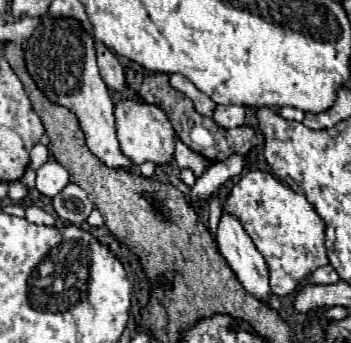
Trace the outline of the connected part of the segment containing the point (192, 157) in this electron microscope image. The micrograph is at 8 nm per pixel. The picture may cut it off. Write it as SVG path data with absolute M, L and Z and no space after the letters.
M179 138L175 140L175 160L177 160L179 166L187 166L189 170L193 170L197 178L205 172L207 164L209 164L207 158L203 158L199 152L191 150L189 146L185 146Z

